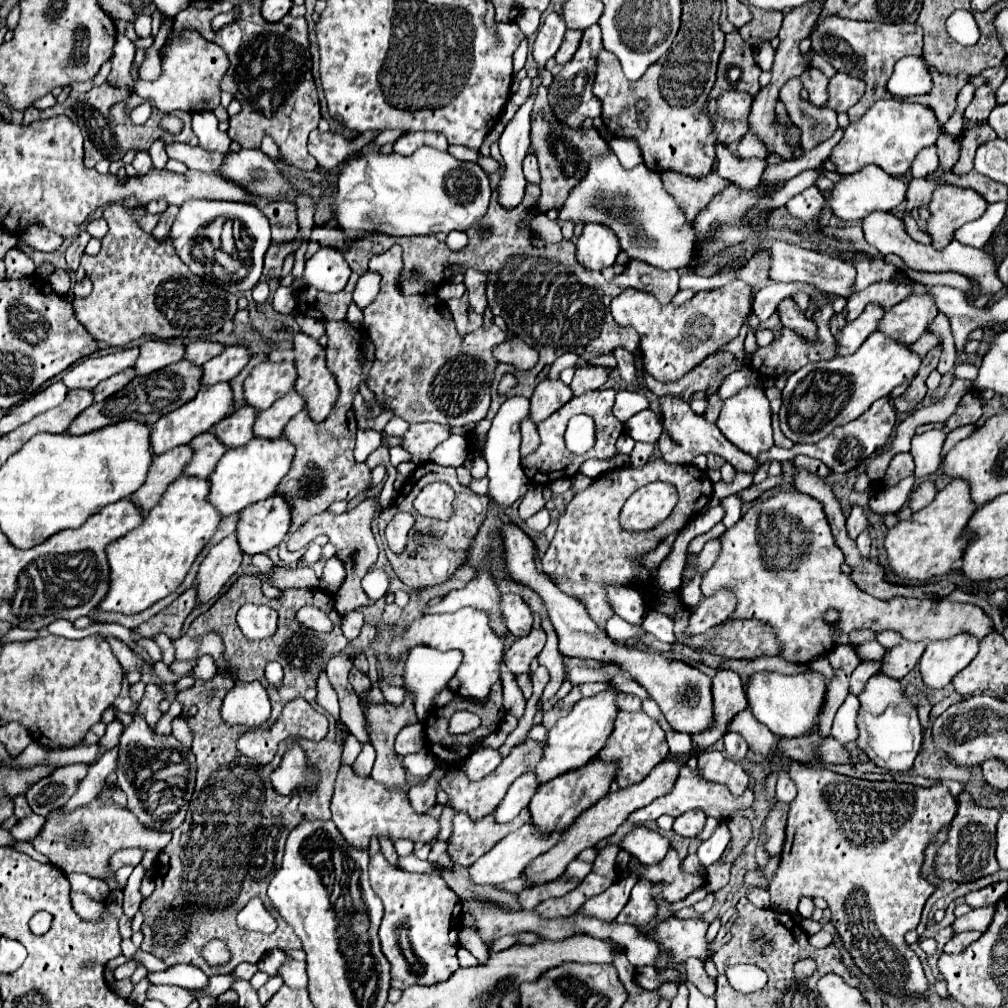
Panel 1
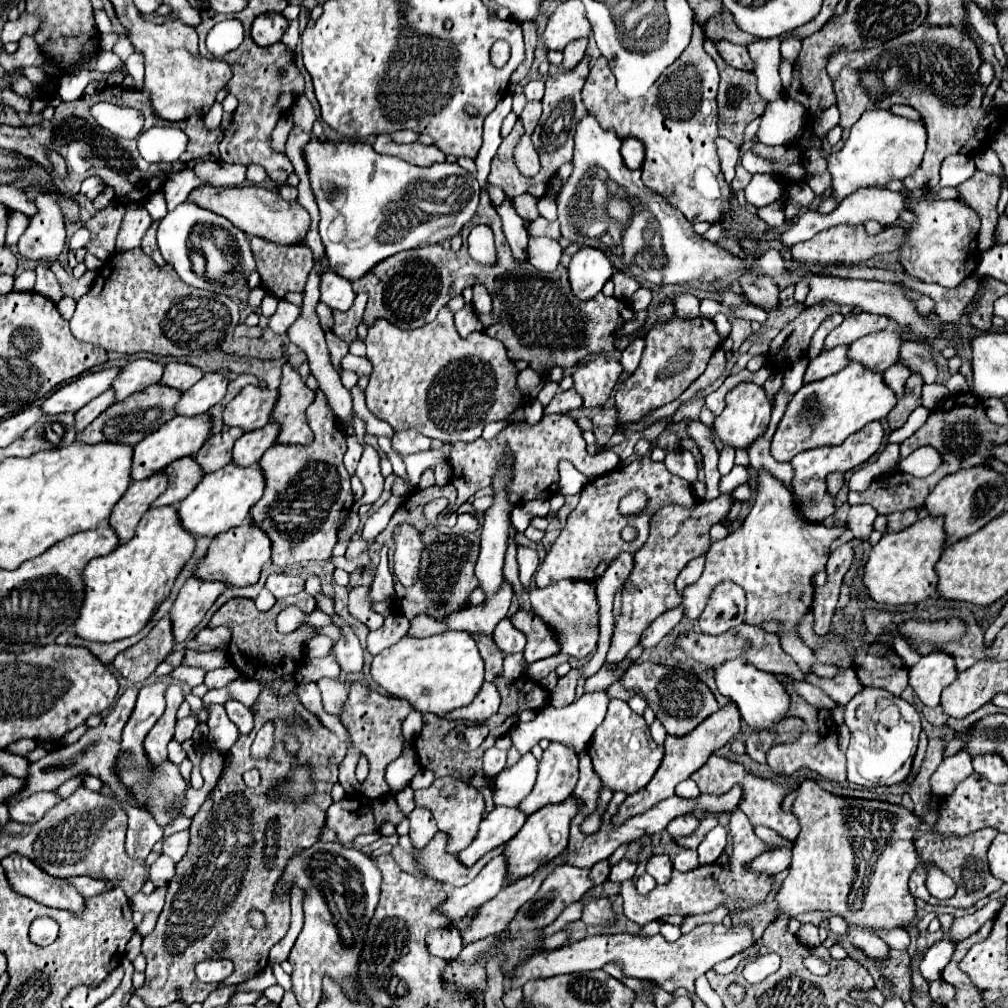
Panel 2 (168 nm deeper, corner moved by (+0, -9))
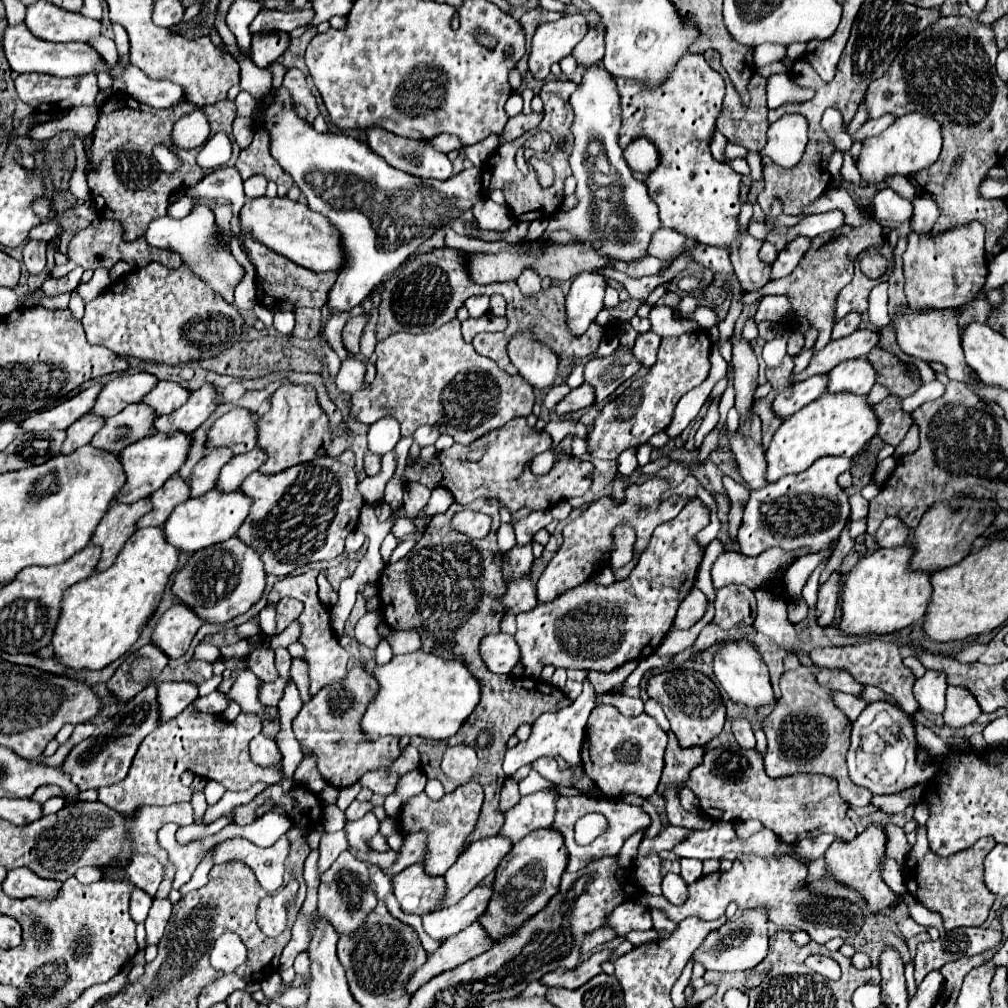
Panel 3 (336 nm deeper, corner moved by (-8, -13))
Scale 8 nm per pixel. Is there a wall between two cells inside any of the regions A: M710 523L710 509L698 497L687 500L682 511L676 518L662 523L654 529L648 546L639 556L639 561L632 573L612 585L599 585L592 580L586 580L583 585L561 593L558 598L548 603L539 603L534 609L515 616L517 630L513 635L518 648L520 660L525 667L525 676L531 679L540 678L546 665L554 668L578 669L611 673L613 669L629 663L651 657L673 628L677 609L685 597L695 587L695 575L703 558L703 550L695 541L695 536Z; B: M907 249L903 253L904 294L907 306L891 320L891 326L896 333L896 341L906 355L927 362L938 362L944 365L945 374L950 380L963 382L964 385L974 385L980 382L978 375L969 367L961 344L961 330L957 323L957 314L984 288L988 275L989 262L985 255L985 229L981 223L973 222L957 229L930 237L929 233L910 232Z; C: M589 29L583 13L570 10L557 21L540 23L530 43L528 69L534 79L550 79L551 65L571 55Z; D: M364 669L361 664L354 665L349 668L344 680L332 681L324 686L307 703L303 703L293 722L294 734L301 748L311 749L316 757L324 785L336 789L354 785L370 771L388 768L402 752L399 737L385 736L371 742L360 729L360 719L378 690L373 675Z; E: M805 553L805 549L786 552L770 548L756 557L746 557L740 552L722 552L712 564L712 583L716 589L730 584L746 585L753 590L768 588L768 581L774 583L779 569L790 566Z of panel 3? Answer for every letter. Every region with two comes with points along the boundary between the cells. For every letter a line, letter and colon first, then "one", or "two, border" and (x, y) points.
A: one
B: two, border (908, 305), (912, 311), (932, 308), (957, 307), (959, 309)
C: one
D: one
E: one

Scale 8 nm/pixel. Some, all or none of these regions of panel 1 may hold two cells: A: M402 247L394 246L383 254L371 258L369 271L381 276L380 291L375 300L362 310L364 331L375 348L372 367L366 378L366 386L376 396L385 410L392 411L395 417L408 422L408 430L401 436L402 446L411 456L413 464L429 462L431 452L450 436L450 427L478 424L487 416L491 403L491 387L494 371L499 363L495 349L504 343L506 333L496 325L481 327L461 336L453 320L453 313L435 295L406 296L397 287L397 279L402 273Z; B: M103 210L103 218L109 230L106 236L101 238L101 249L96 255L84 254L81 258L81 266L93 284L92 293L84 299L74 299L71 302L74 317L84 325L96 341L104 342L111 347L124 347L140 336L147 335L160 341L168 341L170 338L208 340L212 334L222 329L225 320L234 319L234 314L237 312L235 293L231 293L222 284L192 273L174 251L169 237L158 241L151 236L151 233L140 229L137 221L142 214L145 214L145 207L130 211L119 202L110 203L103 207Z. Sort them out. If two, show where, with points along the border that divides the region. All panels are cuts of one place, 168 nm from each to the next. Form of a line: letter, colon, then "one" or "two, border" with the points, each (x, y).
A: two, border (409, 425), (422, 421), (434, 421), (449, 427)
B: one

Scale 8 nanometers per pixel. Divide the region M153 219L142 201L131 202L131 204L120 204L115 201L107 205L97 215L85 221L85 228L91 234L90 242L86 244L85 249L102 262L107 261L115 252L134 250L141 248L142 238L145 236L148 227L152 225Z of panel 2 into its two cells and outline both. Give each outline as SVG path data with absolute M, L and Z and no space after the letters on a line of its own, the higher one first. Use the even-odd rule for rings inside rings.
M115 201L85 221L84 226L91 234L85 249L102 262L107 261L116 252L115 242L124 215L125 206Z
M142 201L125 204L125 215L121 222L118 236L115 242L117 252L141 248L142 238L153 219Z

